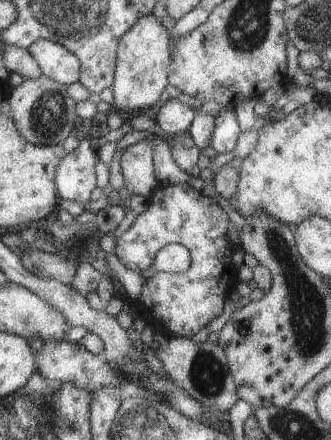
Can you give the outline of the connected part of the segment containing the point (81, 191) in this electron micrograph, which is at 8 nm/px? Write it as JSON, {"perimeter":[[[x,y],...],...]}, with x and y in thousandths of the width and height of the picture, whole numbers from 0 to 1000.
{"perimeter":[[[251,311],[211,350],[181,368],[166,395],[178,450],[257,461],[284,432],[290,350],[272,336],[272,314]]]}

